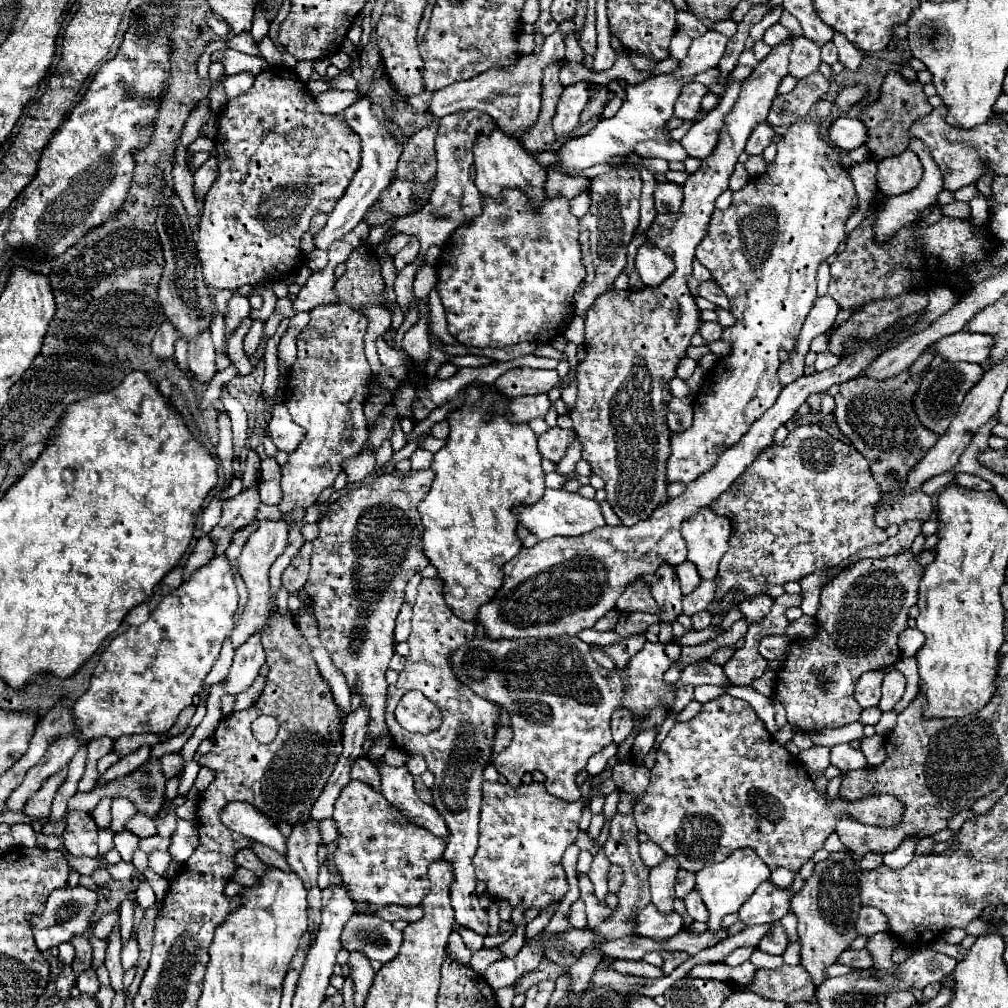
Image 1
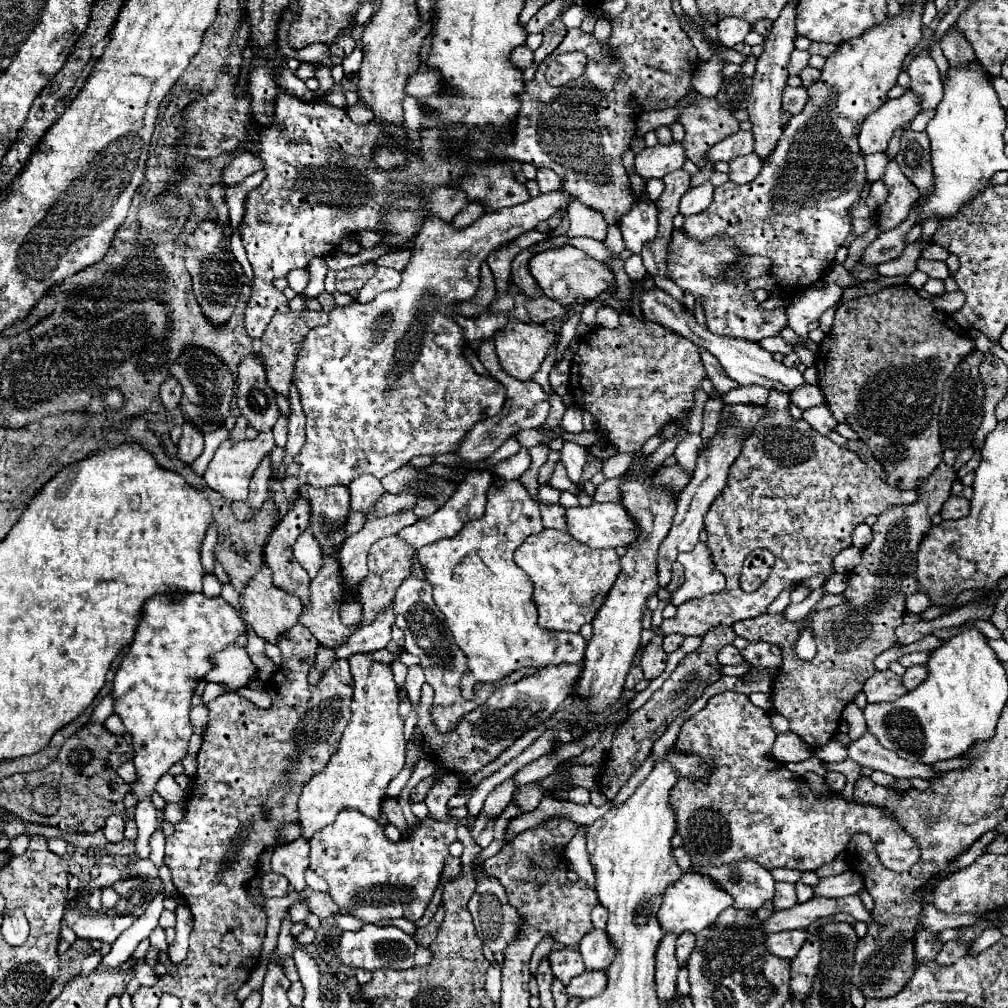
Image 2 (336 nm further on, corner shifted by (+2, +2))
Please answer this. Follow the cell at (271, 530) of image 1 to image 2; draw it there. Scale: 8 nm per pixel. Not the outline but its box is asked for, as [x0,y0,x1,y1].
[239,562,301,642]

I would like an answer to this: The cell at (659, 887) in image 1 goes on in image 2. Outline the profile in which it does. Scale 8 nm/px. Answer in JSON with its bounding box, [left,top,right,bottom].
[655,936,679,1002]

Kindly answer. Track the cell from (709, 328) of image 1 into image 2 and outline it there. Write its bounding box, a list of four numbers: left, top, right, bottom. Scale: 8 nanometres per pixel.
[667,230,787,342]

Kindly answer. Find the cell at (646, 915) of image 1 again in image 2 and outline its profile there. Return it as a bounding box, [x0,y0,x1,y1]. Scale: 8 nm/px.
[579,930,613,970]

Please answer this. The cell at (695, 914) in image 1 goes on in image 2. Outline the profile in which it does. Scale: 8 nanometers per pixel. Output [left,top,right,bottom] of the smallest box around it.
[677,932,697,964]

